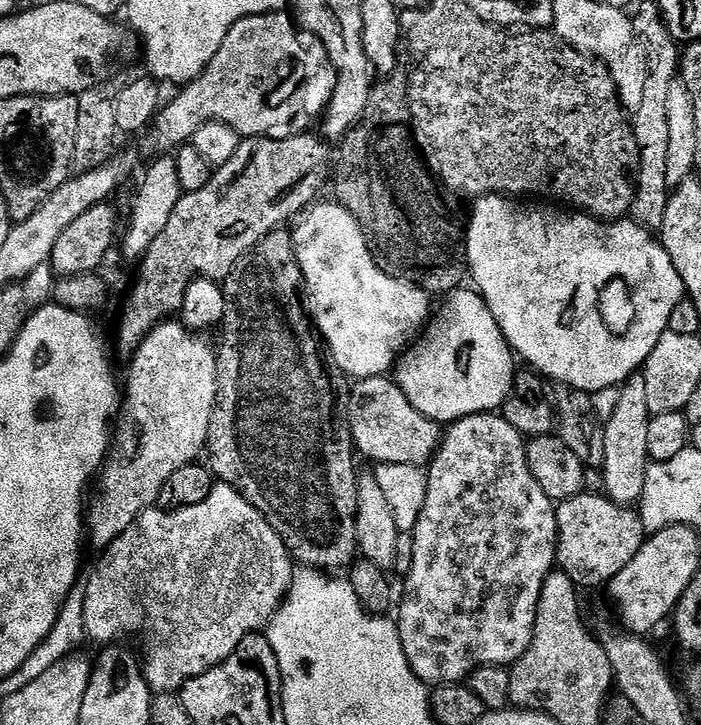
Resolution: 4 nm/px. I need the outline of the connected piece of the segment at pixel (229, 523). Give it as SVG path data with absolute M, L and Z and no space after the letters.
M217 483L213 488L210 498L206 502L198 502L198 506L186 506L185 508L167 509L163 506L153 506L146 509L136 521L120 535L109 548L103 549L100 561L92 572L92 578L84 589L84 625L88 631L89 641L97 640L100 646L112 646L117 642L136 640L140 643L139 655L142 657L144 677L153 693L162 692L179 693L190 678L198 678L206 674L214 666L226 662L234 650L242 642L242 638L255 636L267 629L268 623L276 616L276 611L284 603L284 597L288 595L288 589L292 586L294 579L294 557L284 545L284 539L270 526L267 516L263 516L253 504L251 504L241 492L236 492L228 484Z

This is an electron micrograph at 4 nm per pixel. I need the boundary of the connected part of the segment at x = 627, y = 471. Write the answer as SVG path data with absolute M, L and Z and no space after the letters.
M642 374L629 376L619 392L620 397L612 408L612 417L603 421L606 438L606 458L602 469L605 476L604 492L614 503L636 506L643 494L646 470L650 463L646 437L650 434L653 414L646 402L646 378Z

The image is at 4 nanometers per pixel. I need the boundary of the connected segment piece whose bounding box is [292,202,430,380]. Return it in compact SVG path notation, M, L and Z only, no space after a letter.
M317 203L295 225L297 228L294 228L292 232L296 257L304 275L306 296L310 301L310 315L327 351L328 348L332 351L333 362L346 375L352 376L351 378L356 380L383 376L393 371L396 361L404 355L409 345L425 331L430 320L430 311L428 312L430 296L423 288L413 284L411 280L391 276L385 272L376 257L373 256L371 248L368 247L368 239L365 238L364 231L360 228L356 217L346 211L340 203L331 203Z

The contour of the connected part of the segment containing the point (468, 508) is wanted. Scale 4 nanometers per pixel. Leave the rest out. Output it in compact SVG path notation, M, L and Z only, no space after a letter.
M480 412L477 416L467 416L455 421L443 433L440 449L432 457L432 463L427 465L428 493L421 516L417 520L416 527L411 533L412 539L412 569L408 572L408 585L404 588L404 601L399 601L398 623L400 625L400 637L402 646L406 650L406 658L414 670L414 674L423 684L439 686L441 684L458 684L467 681L468 675L475 668L502 664L511 666L516 663L532 641L532 631L536 625L536 611L538 600L542 594L542 586L546 578L557 567L556 547L559 534L556 521L557 505L549 498L545 490L542 490L534 474L530 470L530 462L527 460L528 445L525 437L521 436L510 422L506 422L503 415L490 412Z

